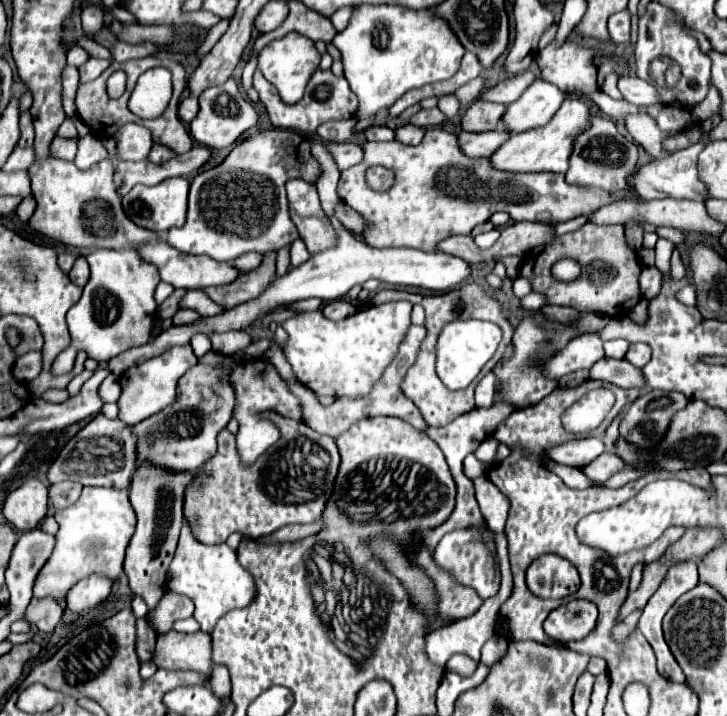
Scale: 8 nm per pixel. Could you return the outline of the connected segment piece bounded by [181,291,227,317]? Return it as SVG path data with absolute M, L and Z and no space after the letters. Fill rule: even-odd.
M189 291L189 293L183 297L181 307L191 307L191 309L195 309L195 311L199 311L201 315L207 315L207 317L221 315L223 311L227 311L227 307L211 301L211 299L205 297L205 293L201 293L201 291Z

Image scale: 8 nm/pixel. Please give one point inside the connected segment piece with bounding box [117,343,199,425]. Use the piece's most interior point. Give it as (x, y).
(146, 389)

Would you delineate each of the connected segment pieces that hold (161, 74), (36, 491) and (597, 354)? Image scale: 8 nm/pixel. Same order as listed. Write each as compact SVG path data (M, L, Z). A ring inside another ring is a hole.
M167 67L149 69L139 77L137 89L129 99L129 109L143 119L155 119L167 109L169 91L171 91L169 69Z
M27 477L21 487L11 491L3 503L5 519L21 529L29 531L39 527L47 513L47 485L37 477Z
M599 335L575 337L555 359L551 359L545 375L563 377L579 369L591 369L599 359L603 359L603 341Z

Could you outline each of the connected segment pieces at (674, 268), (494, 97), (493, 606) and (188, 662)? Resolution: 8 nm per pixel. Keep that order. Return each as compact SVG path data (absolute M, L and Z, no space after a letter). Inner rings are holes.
M677 249L673 251L669 273L671 273L671 277L673 277L675 281L683 279L683 277L685 277L685 273L687 273L687 267L685 267L685 263L683 263L683 259L681 259L681 255L679 255L679 251L677 251Z
M533 71L519 73L519 75L511 77L511 79L505 79L505 81L497 83L495 87L491 87L485 95L481 95L481 99L509 105L509 103L513 103L515 99L521 97L521 93L533 83L533 79L537 79L537 75Z
M495 535L495 541L497 541L497 547L499 547L499 563L501 563L501 589L499 589L499 595L491 597L491 599L485 599L483 605L479 607L477 613L473 613L471 617L465 617L465 619L459 619L455 625L451 627L445 627L443 631L437 631L437 633L431 633L425 637L425 655L431 663L443 667L447 663L447 659L453 655L453 653L465 653L469 655L471 659L479 661L481 657L481 647L483 643L493 637L493 627L495 627L495 621L499 619L499 609L501 605L511 597L513 593L513 573L511 573L511 563L509 563L509 553L507 553L507 539L499 539L499 535Z
M169 631L157 635L157 649L153 661L157 667L163 669L193 669L209 675L211 669L209 633Z

